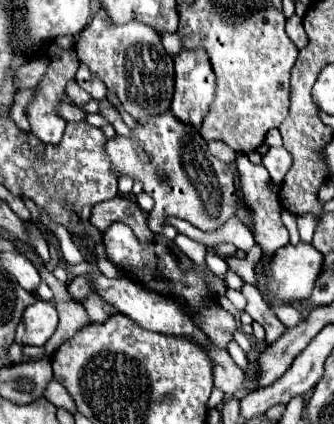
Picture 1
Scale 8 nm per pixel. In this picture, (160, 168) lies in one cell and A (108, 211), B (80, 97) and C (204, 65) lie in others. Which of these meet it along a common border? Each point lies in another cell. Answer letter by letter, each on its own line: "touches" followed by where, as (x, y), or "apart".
A: touches (148, 225)
B: apart
C: touches (181, 119)

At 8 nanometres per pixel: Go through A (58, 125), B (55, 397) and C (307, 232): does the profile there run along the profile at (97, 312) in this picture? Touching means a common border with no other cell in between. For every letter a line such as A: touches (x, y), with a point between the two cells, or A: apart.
A: apart
B: apart
C: apart

